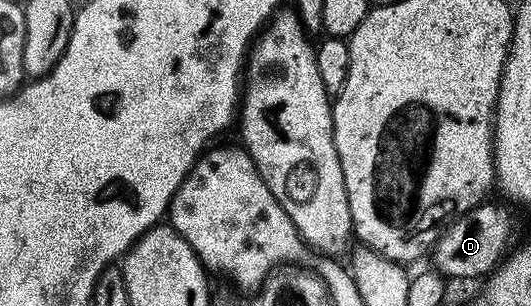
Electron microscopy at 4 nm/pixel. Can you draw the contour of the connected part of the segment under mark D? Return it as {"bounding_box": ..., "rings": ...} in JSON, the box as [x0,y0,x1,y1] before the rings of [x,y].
{"bounding_box":[431,203,513,279],"rings":[[[482,203],[470,213],[452,221],[445,232],[436,238],[431,261],[438,273],[446,278],[481,277],[485,279],[505,260],[513,241],[513,217],[501,205]]]}

